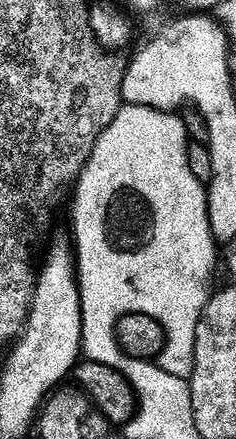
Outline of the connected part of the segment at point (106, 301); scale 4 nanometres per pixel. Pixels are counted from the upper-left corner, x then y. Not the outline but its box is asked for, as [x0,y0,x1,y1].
[71,103,217,377]

